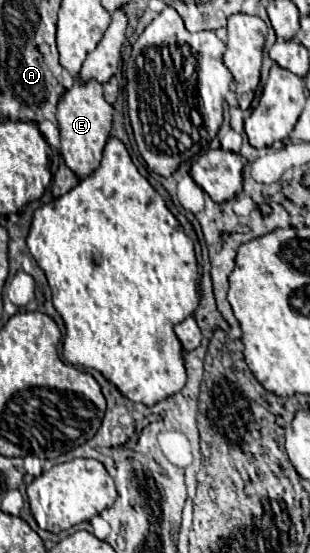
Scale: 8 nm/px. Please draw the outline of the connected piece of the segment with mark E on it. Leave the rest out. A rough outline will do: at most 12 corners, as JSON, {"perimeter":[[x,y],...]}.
{"perimeter":[[102,85],[62,95],[60,153],[78,179],[96,171],[112,131]]}

